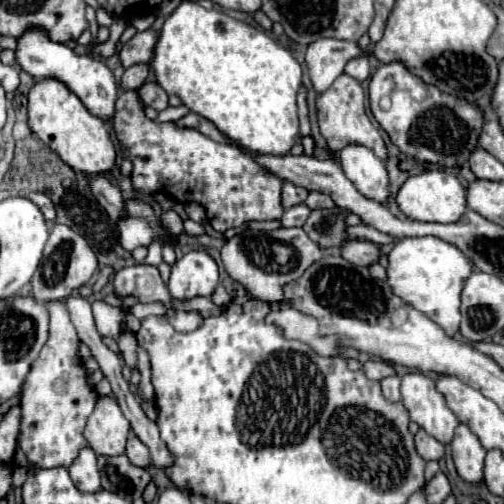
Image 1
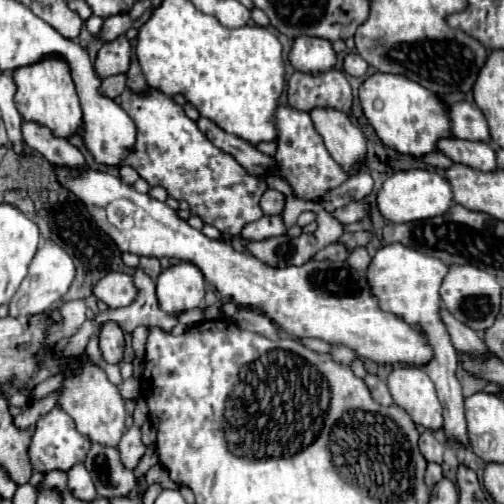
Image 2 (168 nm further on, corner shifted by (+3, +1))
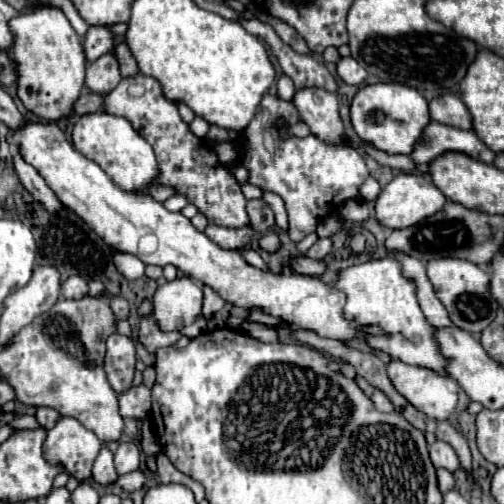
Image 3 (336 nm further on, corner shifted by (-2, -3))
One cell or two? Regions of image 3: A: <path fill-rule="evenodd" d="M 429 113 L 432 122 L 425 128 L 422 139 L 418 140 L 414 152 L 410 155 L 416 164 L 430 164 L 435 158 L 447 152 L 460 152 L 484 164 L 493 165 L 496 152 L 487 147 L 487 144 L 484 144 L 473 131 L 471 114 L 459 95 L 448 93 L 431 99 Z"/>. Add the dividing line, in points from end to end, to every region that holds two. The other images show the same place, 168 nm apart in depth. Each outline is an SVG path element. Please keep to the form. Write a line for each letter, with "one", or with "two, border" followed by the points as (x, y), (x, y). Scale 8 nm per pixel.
A: two, border (432, 121), (438, 121), (460, 129), (471, 129)

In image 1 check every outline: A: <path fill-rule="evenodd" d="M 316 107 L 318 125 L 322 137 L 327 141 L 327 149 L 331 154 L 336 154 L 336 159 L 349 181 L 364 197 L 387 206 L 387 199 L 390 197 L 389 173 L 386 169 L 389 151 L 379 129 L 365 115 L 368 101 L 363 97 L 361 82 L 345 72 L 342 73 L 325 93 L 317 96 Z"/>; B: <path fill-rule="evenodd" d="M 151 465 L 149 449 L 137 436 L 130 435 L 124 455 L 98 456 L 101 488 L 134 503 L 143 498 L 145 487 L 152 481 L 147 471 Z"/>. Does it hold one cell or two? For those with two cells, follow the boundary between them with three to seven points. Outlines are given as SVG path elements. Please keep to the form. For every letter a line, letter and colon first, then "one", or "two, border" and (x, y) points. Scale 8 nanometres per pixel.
A: two, border (335, 153), (348, 144), (360, 144), (366, 146), (385, 164)
B: two, border (124, 455), (137, 466), (146, 468)

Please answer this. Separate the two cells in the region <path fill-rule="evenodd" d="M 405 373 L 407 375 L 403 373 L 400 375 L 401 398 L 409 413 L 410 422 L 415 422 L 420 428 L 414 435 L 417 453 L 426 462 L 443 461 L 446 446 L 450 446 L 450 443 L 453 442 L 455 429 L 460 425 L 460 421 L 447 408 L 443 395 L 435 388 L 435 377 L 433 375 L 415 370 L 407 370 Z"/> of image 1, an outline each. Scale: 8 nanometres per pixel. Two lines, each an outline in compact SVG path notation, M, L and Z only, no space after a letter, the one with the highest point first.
M415 370L405 373L407 375L400 375L400 390L410 422L415 422L444 446L450 446L460 421L447 408L443 395L435 388L435 377Z
M419 429L414 435L414 445L417 453L426 462L432 460L443 461L446 446L429 435L424 429Z

